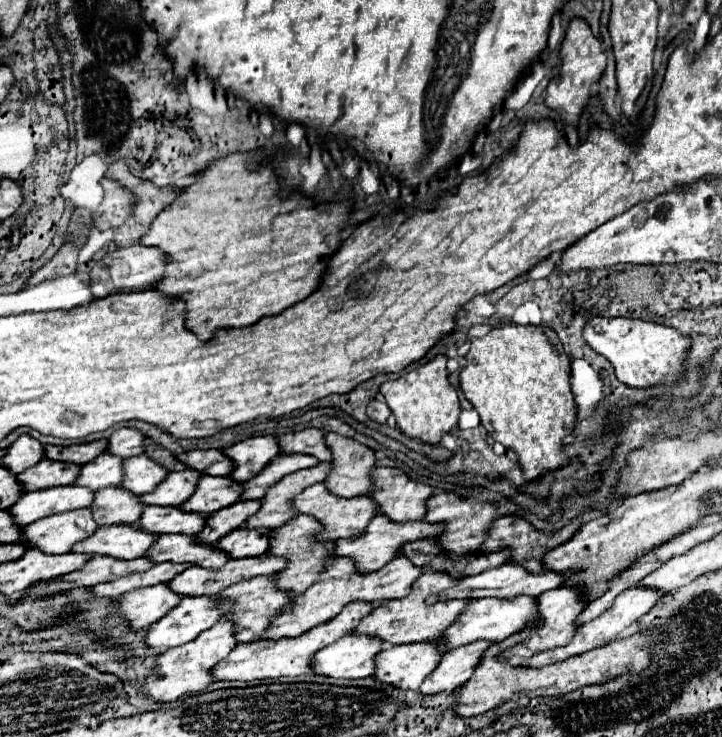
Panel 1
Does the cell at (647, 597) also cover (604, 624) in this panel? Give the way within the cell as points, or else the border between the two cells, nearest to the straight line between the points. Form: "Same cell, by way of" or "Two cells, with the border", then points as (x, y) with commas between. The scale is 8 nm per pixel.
Same cell, by way of (609, 627)

